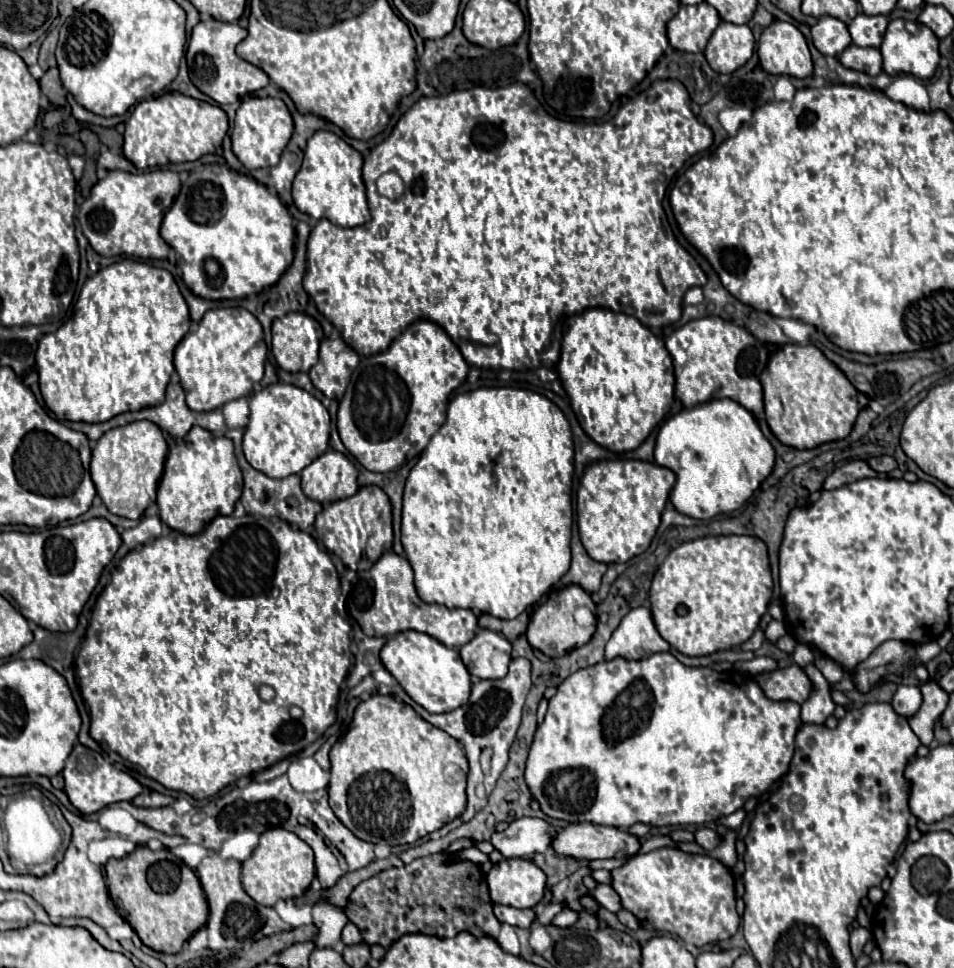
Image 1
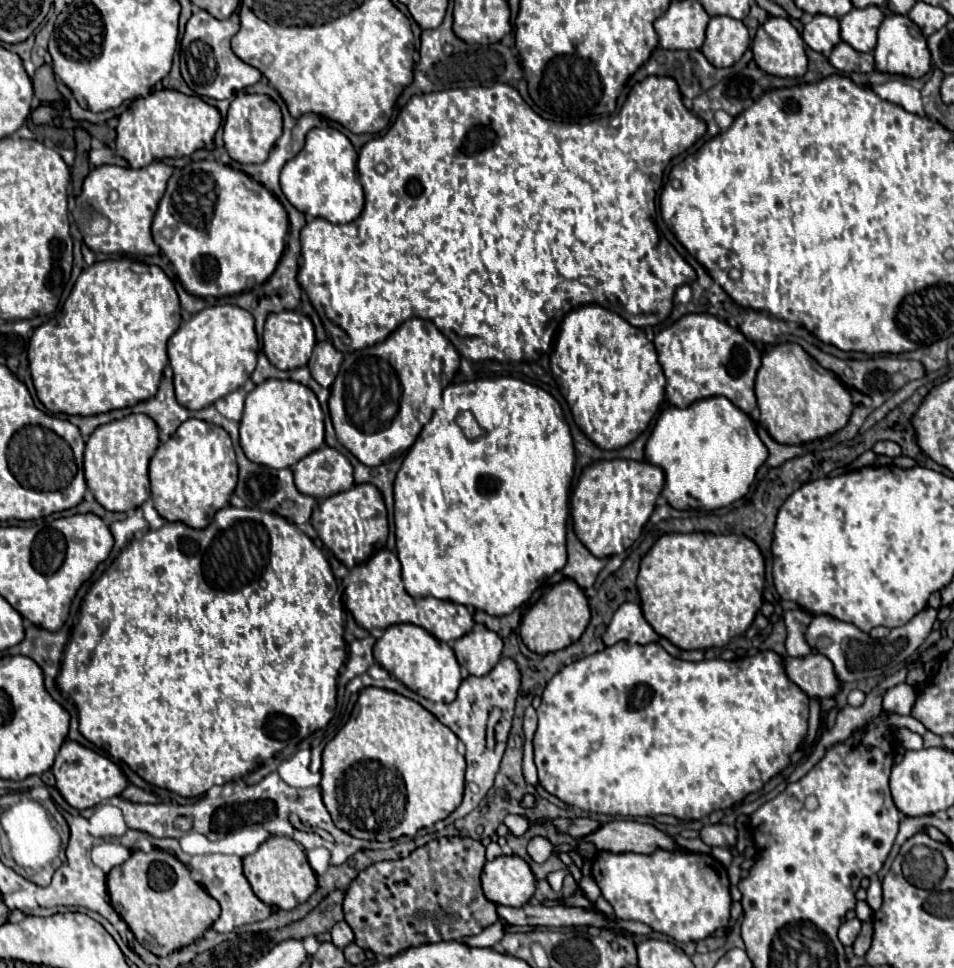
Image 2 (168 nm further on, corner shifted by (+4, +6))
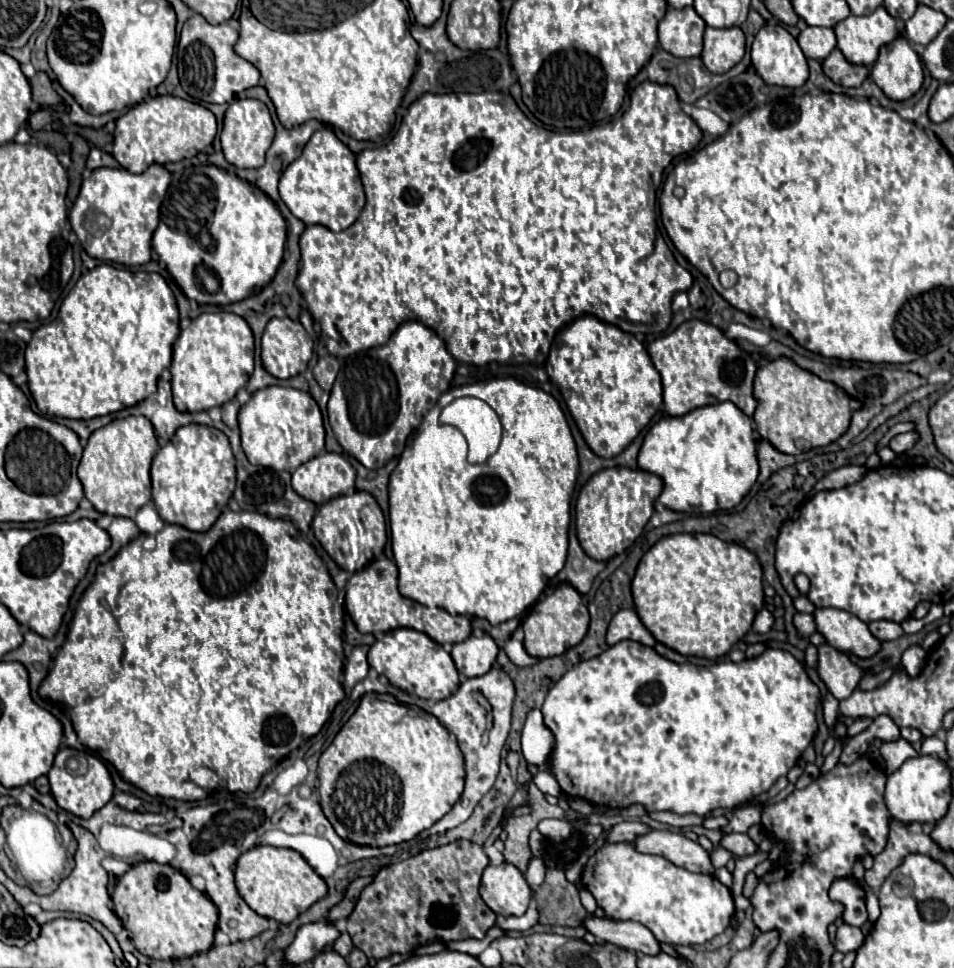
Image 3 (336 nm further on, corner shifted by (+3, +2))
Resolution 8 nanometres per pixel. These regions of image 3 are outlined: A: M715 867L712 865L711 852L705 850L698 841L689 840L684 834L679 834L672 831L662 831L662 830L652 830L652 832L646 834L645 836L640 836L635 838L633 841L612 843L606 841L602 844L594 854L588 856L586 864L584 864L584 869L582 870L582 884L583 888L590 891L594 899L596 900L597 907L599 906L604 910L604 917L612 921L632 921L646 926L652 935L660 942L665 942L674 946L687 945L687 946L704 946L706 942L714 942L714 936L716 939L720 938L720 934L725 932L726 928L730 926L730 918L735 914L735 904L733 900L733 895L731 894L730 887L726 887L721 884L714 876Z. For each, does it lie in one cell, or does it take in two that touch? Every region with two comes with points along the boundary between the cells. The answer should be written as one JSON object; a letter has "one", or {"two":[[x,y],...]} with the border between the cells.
{"A":{"two":[[633,841],[635,847],[644,853],[662,855],[669,861],[689,871],[713,875]]}}

